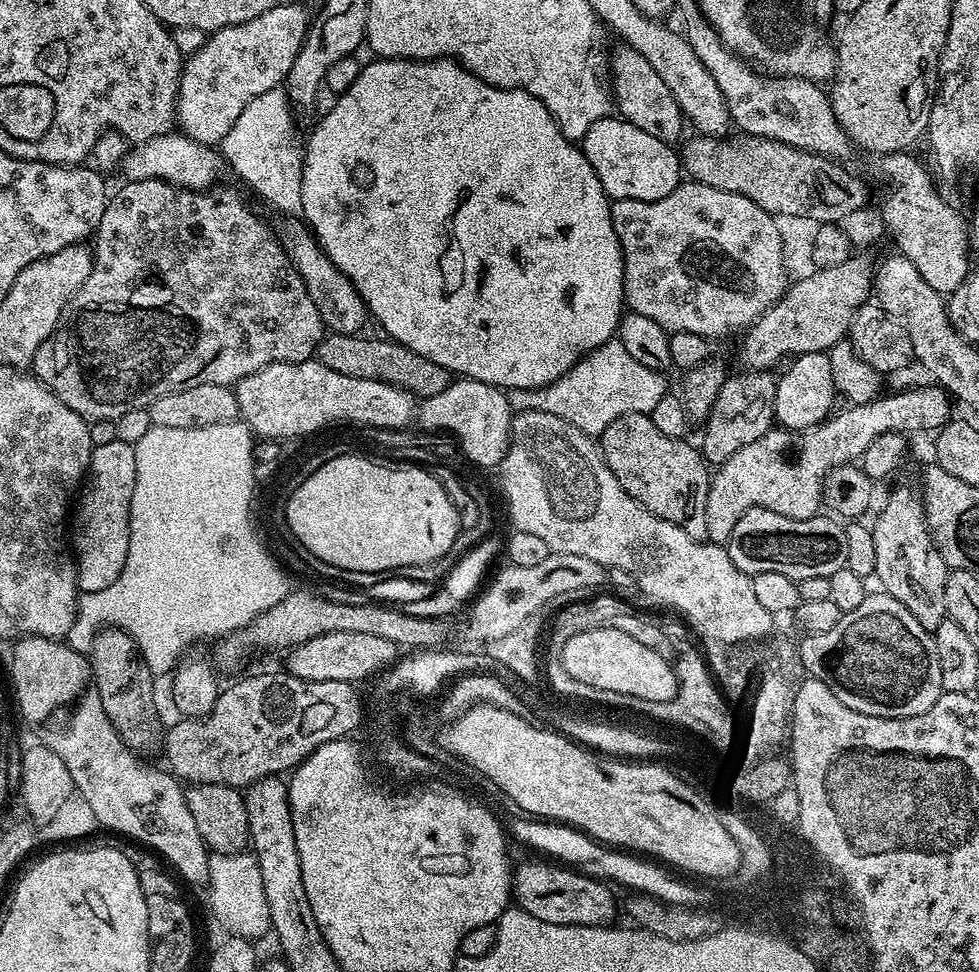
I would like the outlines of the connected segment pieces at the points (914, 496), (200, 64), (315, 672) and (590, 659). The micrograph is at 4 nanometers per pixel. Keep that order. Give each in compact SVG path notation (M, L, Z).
M919 487L900 488L884 504L876 524L871 525L874 534L874 551L876 555L875 579L880 579L880 584L887 595L893 596L898 602L902 602L922 622L922 626L929 630L935 630L946 618L944 607L946 606L946 578L949 574L949 566L942 558L942 554L936 545L932 543L932 533L928 530L928 521L924 519L922 507L922 492Z
M286 2L282 6L274 6L274 10L266 10L266 14L258 14L258 18L250 18L250 22L211 33L202 47L187 57L184 73L180 75L180 93L176 103L179 131L200 144L219 146L226 134L230 134L230 126L234 126L248 103L266 94L266 90L279 88L287 81L294 58L298 58L300 47L308 36L309 27L310 12L308 16L302 5Z
M335 632L310 638L304 644L297 644L287 653L287 671L300 680L314 682L357 682L367 676L380 674L392 667L398 659L398 645L386 642L375 634L350 634Z
M614 628L588 629L582 634L574 634L564 645L563 669L578 680L599 690L617 691L618 694L633 695L634 698L645 699L646 702L666 702L674 699L676 689L676 669L662 654L654 654L650 646L642 646L630 634L622 634L622 630Z

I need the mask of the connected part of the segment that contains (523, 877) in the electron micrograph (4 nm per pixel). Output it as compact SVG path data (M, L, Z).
M556 862L548 864L524 864L515 869L512 878L512 894L515 907L542 918L542 922L551 924L577 924L603 928L611 925L618 912L616 896L600 880L591 880L583 876L583 871L561 866Z

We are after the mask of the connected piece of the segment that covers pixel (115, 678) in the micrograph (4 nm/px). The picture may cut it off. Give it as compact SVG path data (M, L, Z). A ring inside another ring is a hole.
M120 628L100 629L92 643L90 663L98 698L102 698L102 710L106 710L120 740L141 757L148 758L151 752L159 753L166 728L165 725L160 725L160 716L152 701L153 674L141 658L140 649L132 635Z

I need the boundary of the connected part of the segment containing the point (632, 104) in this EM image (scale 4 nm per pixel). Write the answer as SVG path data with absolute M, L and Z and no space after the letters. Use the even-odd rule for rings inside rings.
M620 46L613 56L611 53L610 76L610 91L615 107L618 112L620 108L619 115L623 119L638 126L638 130L646 130L646 134L654 134L654 138L658 138L663 144L675 145L685 135L684 111L678 106L674 94L670 94L670 86L666 86L666 82L658 78L658 70L654 70L654 66L650 66L650 62L646 62L646 58L638 54L638 50Z

